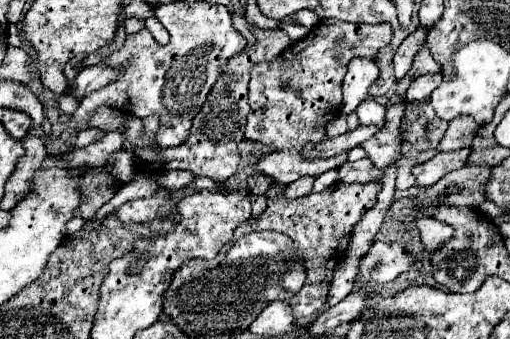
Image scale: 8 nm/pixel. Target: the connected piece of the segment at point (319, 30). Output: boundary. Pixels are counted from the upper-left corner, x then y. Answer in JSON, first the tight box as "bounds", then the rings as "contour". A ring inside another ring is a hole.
{"bounds":[245,21,393,183],"contour":[[[319,21],[309,37],[293,43],[285,55],[277,57],[271,63],[255,63],[251,69],[249,81],[249,105],[251,113],[247,115],[245,137],[269,145],[273,155],[267,155],[257,163],[259,173],[265,173],[279,183],[293,183],[303,175],[321,175],[329,169],[335,169],[347,161],[347,157],[331,157],[321,161],[301,159],[301,149],[305,143],[323,141],[325,125],[331,117],[339,115],[341,109],[341,83],[347,73],[347,65],[355,57],[375,61],[379,51],[383,51],[393,39],[393,29],[389,23],[365,25],[365,23],[347,23],[347,21]],[[271,89],[299,89],[299,97],[273,101]]]}

